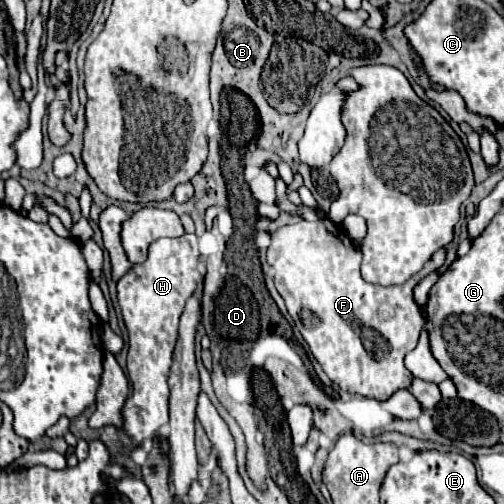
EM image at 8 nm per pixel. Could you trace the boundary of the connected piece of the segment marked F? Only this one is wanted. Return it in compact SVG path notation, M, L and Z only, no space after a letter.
M329 218L315 220L315 222L297 222L287 224L271 232L271 246L267 250L267 264L275 270L273 282L281 298L285 300L285 306L305 338L311 354L321 364L323 372L335 382L341 390L357 392L361 396L371 396L375 400L387 400L395 390L409 388L413 376L403 366L403 358L407 352L411 352L417 344L417 338L423 330L425 318L421 316L417 304L413 302L413 286L443 266L445 262L445 250L439 248L431 260L405 284L401 286L375 286L361 278L359 264L361 264L361 252L359 246L349 236L339 236L341 228L339 224L333 224Z

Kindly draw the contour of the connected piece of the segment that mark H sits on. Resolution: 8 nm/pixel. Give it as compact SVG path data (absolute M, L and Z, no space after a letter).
M183 234L181 238L155 240L149 248L147 260L143 264L133 264L117 282L117 302L129 334L127 374L132 384L131 395L123 406L123 428L119 430L127 452L141 448L147 438L153 440L159 428L169 420L167 376L177 340L177 324L187 298L195 292L201 280L198 237Z

